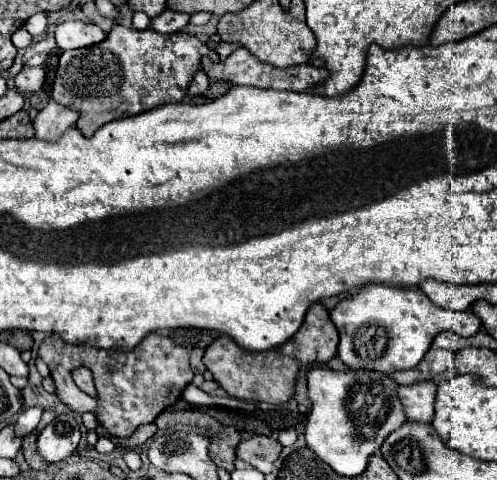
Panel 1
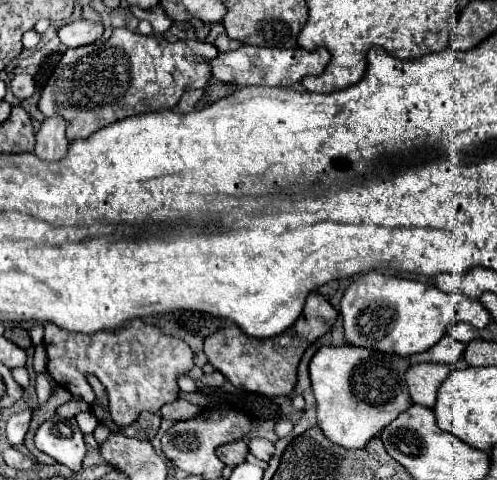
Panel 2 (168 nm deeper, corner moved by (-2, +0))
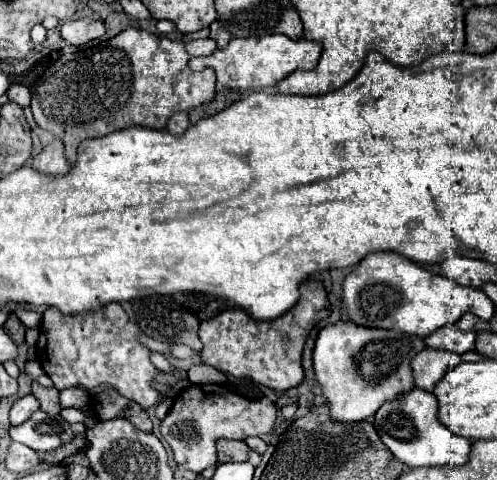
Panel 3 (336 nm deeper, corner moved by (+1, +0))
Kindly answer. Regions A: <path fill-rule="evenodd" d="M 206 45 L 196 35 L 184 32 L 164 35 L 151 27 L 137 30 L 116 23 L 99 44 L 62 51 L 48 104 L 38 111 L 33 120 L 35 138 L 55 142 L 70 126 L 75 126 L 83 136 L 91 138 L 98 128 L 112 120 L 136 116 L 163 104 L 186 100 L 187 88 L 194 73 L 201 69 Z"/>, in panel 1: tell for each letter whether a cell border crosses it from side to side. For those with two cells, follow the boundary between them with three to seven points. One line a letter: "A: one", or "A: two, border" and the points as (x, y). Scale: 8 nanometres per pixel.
A: two, border (50, 99), (78, 112), (79, 118), (75, 125)

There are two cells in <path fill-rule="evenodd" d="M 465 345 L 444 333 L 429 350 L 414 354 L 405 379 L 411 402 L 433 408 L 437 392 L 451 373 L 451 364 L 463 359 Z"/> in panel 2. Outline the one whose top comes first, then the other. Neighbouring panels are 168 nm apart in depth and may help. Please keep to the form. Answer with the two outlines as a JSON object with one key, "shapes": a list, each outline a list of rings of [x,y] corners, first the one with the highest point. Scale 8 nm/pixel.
{"shapes":[[[[444,333],[444,336],[434,346],[430,347],[429,350],[412,355],[411,365],[422,362],[446,363],[451,365],[463,359],[464,352],[465,345],[462,342],[452,337],[450,333]]],[[[422,362],[408,368],[405,379],[411,402],[433,408],[437,392],[451,373],[446,363]]]]}

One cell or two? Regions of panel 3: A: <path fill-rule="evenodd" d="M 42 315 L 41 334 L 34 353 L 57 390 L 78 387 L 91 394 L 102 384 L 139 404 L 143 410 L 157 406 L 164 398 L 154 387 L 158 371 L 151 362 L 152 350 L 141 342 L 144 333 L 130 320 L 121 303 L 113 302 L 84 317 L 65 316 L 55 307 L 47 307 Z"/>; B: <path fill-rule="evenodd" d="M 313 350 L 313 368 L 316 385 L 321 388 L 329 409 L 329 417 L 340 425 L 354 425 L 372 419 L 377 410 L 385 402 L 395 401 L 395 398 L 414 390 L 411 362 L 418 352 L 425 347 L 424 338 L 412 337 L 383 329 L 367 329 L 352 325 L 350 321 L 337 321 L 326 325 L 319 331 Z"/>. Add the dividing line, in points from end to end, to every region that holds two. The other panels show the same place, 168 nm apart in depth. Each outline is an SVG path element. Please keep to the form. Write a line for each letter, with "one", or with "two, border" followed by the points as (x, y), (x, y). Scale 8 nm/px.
A: one
B: one

